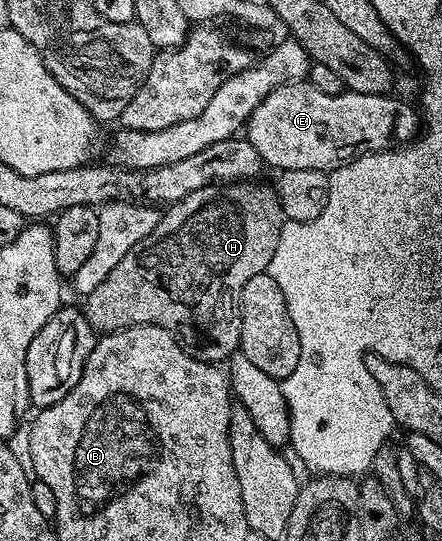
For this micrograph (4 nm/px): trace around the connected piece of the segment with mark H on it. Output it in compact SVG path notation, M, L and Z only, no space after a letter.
M241 184L198 185L161 214L159 224L115 268L99 288L84 295L85 319L97 332L126 330L132 326L158 326L188 343L189 355L201 362L221 364L241 349L241 293L251 276L268 271L279 244L281 226L287 220L276 189Z

